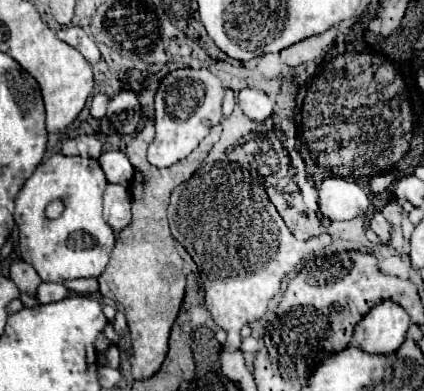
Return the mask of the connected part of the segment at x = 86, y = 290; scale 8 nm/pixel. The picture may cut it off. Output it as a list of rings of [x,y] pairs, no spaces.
[[[89,277],[89,279],[73,279],[73,281],[65,281],[65,287],[69,291],[75,291],[79,295],[93,295],[99,291],[99,281]]]

